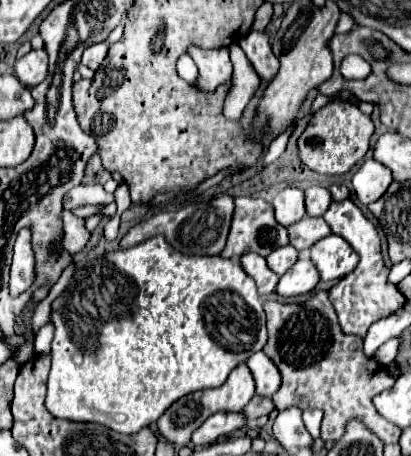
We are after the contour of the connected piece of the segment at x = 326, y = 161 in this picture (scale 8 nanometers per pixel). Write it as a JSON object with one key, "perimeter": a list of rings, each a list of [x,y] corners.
{"perimeter":[[[331,100],[327,106],[323,106],[319,112],[313,114],[307,128],[297,140],[297,156],[299,160],[317,174],[345,174],[349,172],[369,150],[369,140],[375,132],[373,120],[363,114],[357,104],[343,102],[343,100]]]}

